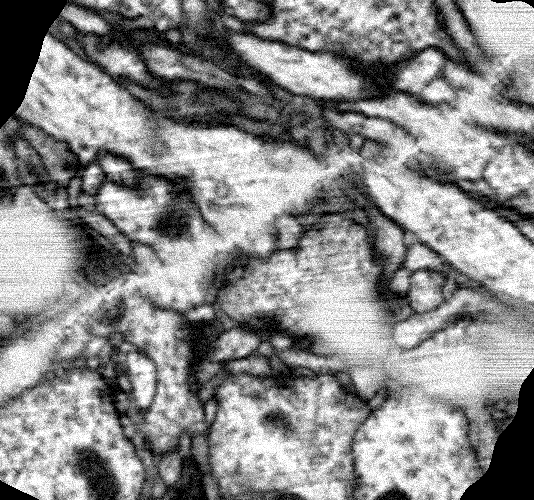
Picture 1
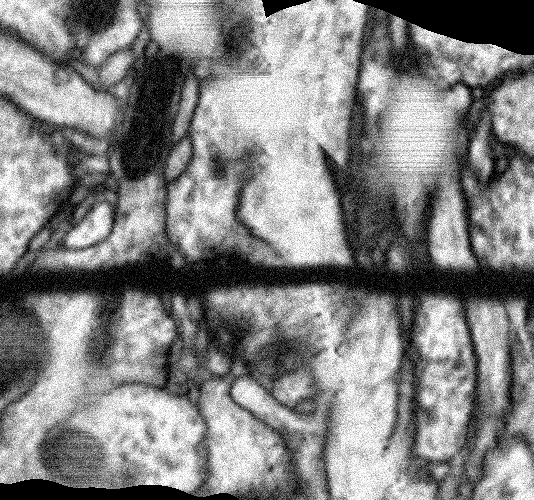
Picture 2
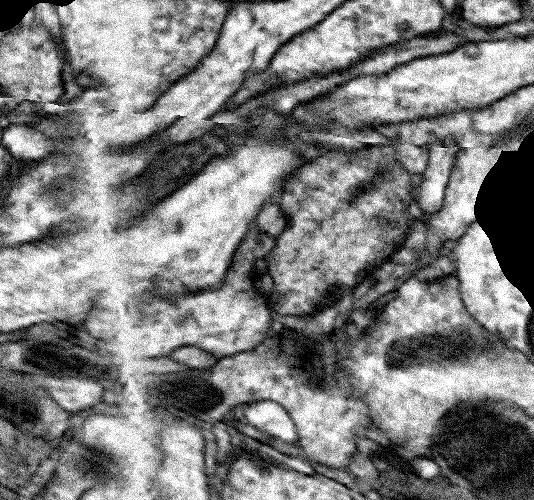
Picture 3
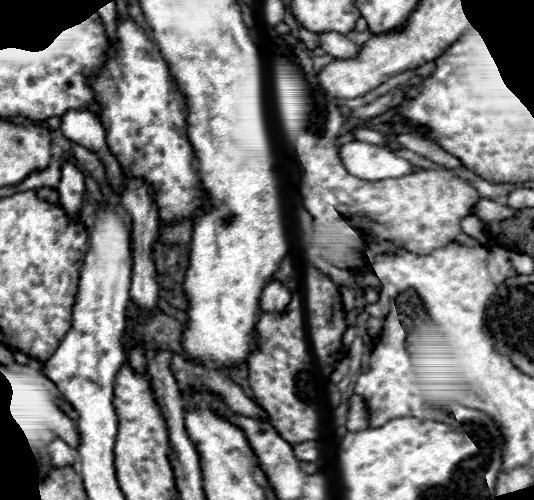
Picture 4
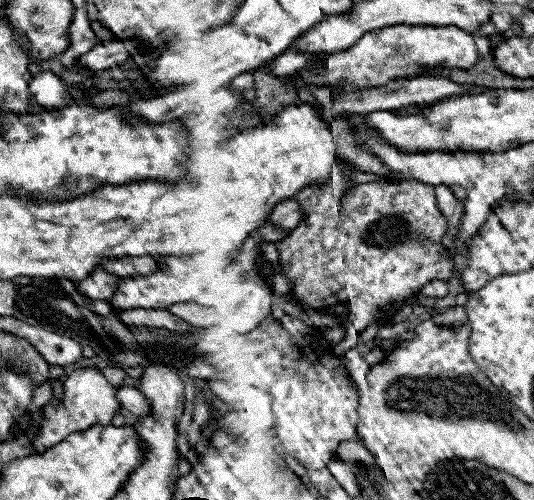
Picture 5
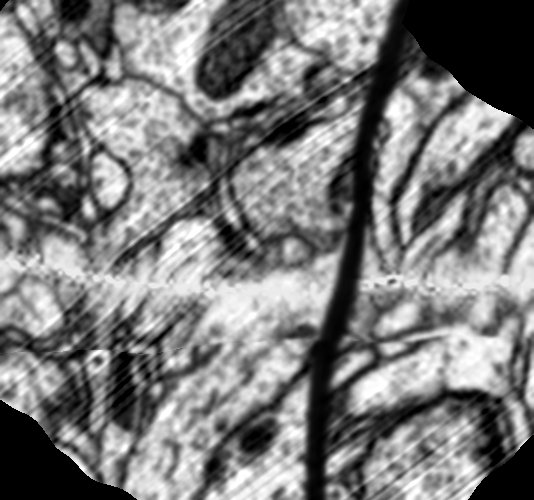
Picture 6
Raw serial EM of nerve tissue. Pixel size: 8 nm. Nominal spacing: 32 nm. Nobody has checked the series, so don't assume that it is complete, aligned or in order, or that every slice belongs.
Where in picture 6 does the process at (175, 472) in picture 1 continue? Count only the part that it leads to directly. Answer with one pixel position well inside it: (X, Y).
(91, 59)

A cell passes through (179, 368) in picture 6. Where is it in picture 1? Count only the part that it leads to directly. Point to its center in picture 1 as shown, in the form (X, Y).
(91, 176)

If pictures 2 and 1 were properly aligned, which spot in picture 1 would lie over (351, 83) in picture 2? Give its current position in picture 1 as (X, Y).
(108, 82)

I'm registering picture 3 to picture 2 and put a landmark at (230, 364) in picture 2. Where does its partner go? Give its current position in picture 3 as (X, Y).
(412, 220)

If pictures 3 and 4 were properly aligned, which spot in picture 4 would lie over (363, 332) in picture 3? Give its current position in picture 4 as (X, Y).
(383, 317)

